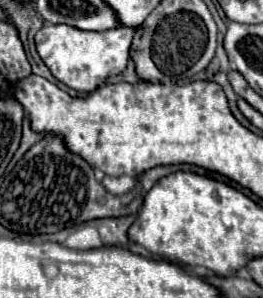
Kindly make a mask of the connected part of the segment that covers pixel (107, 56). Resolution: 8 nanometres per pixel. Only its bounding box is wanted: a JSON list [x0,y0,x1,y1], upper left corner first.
[36,23,134,93]

